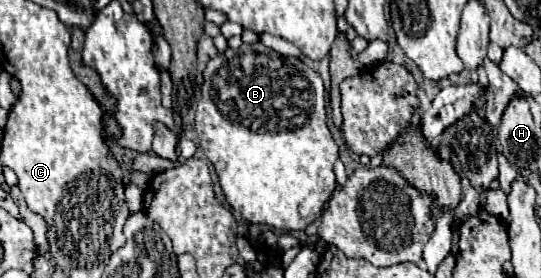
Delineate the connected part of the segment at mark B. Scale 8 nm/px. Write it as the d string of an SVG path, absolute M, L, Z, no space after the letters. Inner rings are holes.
M260 42L256 44L242 44L238 50L226 50L224 54L218 54L216 58L212 58L204 70L204 84L202 84L202 98L198 102L198 108L196 108L196 132L198 132L198 138L200 138L200 148L206 152L208 160L212 162L216 174L218 174L218 180L220 180L220 186L222 186L222 192L226 196L226 202L242 214L244 220L252 222L252 224L266 224L266 226L272 226L276 230L286 230L286 232L292 232L292 230L304 230L308 224L312 224L318 214L322 212L324 204L328 202L330 194L334 192L336 188L336 176L334 176L334 162L338 160L338 146L328 130L328 124L326 124L326 104L324 104L324 82L320 78L318 72L314 72L310 66L306 66L300 58L294 58L294 56L282 56L266 46L262 46Z

